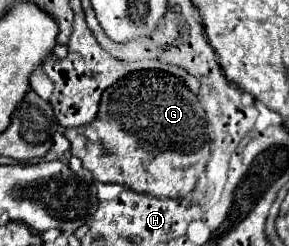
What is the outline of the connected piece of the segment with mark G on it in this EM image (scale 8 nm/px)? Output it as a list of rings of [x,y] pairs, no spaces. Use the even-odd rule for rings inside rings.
[[[153,70],[153,72],[133,72],[133,74],[127,74],[125,78],[121,78],[119,82],[115,82],[113,86],[109,86],[109,88],[103,92],[103,96],[101,96],[101,104],[99,104],[99,112],[97,112],[95,122],[91,122],[91,124],[87,124],[87,126],[75,126],[75,128],[71,128],[71,130],[65,130],[65,136],[67,136],[69,142],[71,142],[71,154],[77,156],[77,158],[83,162],[83,168],[87,168],[97,182],[121,184],[121,186],[127,186],[127,188],[131,188],[131,190],[135,190],[135,192],[145,192],[145,194],[157,196],[157,198],[183,198],[183,196],[187,196],[187,194],[195,188],[199,176],[205,172],[205,164],[207,164],[207,160],[209,160],[207,120],[205,120],[205,112],[203,112],[199,100],[195,98],[193,92],[189,92],[189,90],[187,90],[179,80],[175,80],[171,74],[159,74],[157,70]],[[125,118],[129,118],[129,122],[135,122],[135,120],[137,120],[137,122],[143,124],[143,126],[141,126],[143,130],[141,130],[141,136],[139,136],[139,138],[135,138],[135,134],[131,134],[131,126],[129,126],[129,122],[127,122]]]

